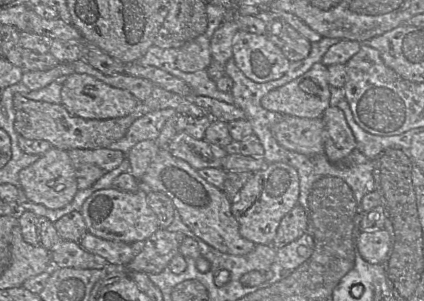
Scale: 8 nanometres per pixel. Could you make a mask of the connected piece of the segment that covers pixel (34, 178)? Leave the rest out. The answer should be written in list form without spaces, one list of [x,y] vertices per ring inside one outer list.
[[[54,147],[23,168],[19,182],[29,200],[49,209],[67,206],[78,191],[68,152]]]

